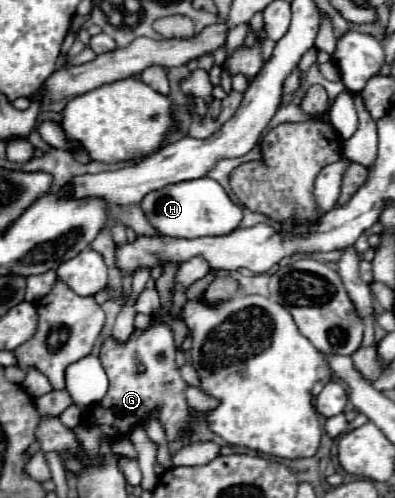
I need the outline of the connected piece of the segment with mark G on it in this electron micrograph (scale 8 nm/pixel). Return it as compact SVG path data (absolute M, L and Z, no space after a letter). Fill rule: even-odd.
M159 324L151 326L145 332L135 330L127 344L117 344L113 338L107 338L101 346L99 358L109 376L109 390L105 398L89 412L89 420L73 428L81 446L89 454L97 454L101 436L117 438L119 434L127 434L135 424L141 424L145 418L149 418L157 404L163 406L159 418L165 426L167 440L179 438L191 416L191 410L185 402L187 384L181 380L179 370L175 366L175 344L171 328L167 324ZM139 362L145 364L145 372L137 372Z

